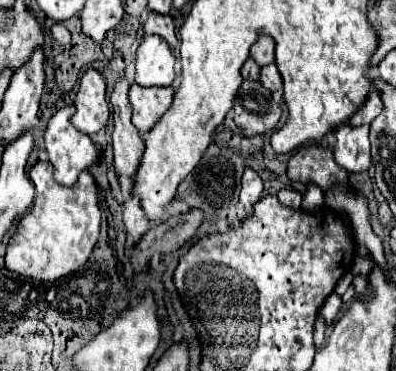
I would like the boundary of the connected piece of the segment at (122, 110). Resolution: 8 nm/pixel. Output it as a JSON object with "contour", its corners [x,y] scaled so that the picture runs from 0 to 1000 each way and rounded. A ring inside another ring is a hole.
{"contour":[[[318,210],[298,216],[278,280],[288,291],[288,464],[303,474],[338,480],[343,453],[354,447],[354,426],[364,415],[364,377],[343,356],[333,334],[333,291],[323,270],[323,221]]]}

